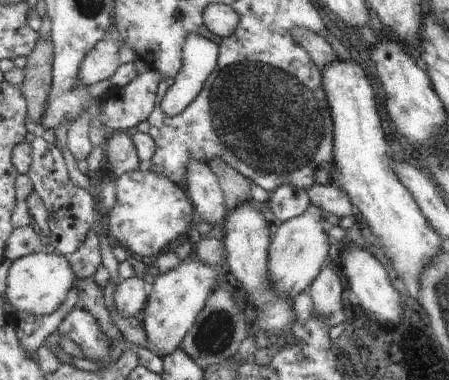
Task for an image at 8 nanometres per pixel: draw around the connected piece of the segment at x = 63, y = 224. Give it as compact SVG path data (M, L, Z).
M38 134L30 144L32 163L27 175L33 184L34 192L41 196L48 211L47 234L50 242L55 251L65 257L82 244L87 232L93 228L95 201L87 190L72 183L62 152L54 143L46 141Z

